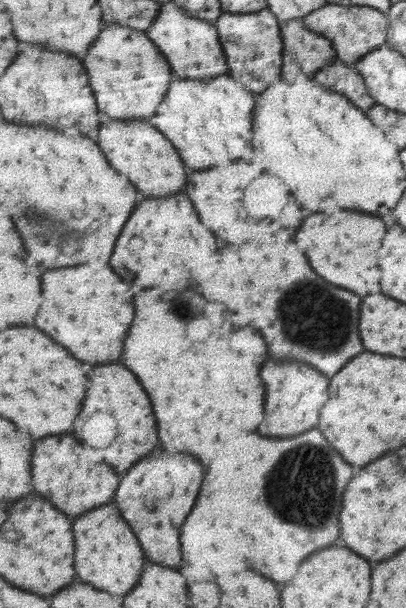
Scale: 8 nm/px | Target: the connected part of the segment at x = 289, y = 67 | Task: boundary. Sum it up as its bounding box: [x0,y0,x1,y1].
[280,19,338,81]

